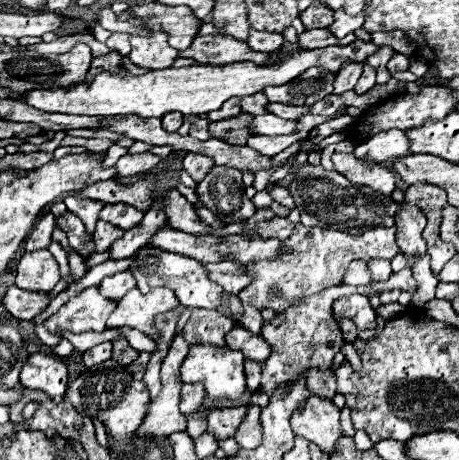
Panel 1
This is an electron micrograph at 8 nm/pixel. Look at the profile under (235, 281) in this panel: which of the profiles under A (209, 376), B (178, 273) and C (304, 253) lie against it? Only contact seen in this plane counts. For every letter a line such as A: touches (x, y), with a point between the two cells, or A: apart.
A: apart
B: touches (213, 280)
C: touches (250, 281)

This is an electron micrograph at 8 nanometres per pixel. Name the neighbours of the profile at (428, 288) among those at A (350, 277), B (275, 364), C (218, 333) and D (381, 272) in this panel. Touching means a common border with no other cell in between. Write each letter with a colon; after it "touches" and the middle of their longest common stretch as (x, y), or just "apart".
A: apart
B: touches (414, 278)
C: apart
D: apart

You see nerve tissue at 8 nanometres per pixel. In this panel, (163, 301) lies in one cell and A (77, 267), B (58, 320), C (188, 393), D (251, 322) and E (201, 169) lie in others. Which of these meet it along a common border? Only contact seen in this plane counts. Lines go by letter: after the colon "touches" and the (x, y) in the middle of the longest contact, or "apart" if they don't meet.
A: apart
B: touches (110, 315)
C: apart
D: apart
E: apart

